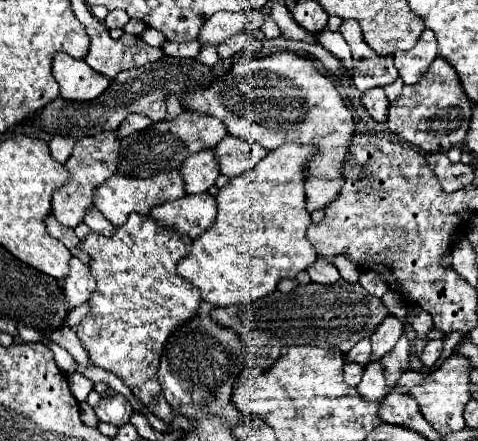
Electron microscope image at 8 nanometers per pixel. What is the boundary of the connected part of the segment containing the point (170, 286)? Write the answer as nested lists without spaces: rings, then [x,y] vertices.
[[[132,214],[128,216],[124,226],[118,226],[112,236],[102,236],[90,232],[80,248],[90,256],[90,272],[96,280],[96,290],[92,292],[88,304],[90,312],[84,316],[84,320],[76,326],[76,334],[88,352],[88,358],[94,366],[104,368],[118,378],[132,390],[136,400],[146,406],[156,418],[164,420],[170,424],[174,420],[174,410],[166,402],[166,398],[160,394],[162,388],[158,384],[156,372],[158,372],[158,362],[162,348],[174,328],[188,320],[188,316],[194,316],[200,308],[200,294],[192,284],[182,280],[176,274],[176,264],[188,256],[192,240],[184,234],[170,232],[168,228],[160,228],[154,220],[142,214]]]

